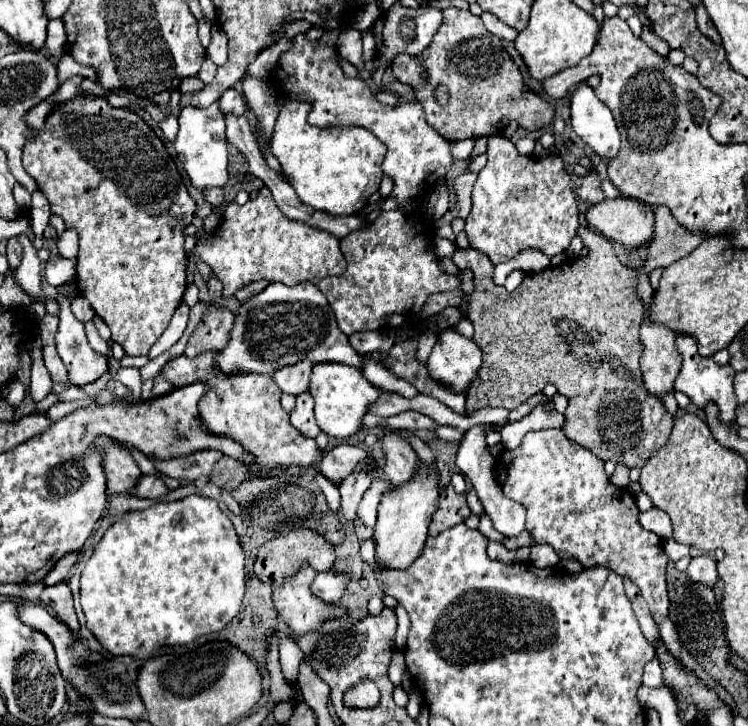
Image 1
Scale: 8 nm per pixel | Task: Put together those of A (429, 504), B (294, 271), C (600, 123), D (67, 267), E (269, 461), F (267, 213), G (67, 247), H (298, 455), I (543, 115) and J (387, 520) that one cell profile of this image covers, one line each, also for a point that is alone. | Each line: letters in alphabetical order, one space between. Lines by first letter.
A J
B F
C
D
E H
G
I

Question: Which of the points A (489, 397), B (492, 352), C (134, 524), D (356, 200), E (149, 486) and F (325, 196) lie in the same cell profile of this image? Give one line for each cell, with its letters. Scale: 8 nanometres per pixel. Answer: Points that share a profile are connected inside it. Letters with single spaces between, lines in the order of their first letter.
A B
C
D F
E

